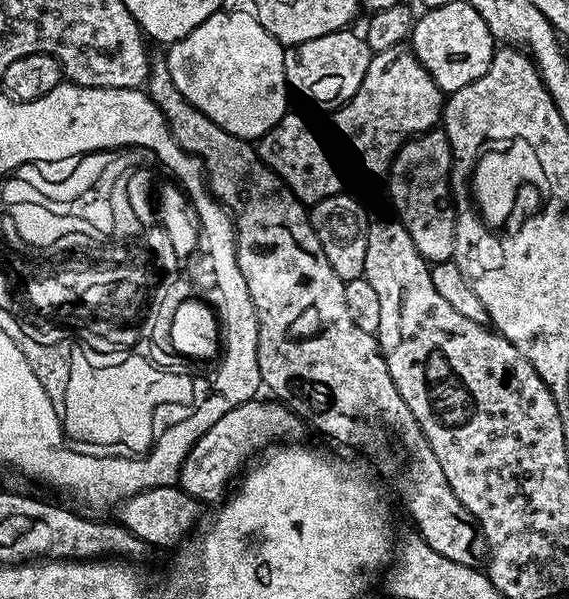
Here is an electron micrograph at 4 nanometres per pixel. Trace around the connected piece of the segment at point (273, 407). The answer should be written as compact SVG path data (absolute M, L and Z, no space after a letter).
M277 400L262 401L245 402L232 408L232 412L224 412L224 416L220 416L220 420L216 420L216 424L212 424L196 444L192 444L178 473L177 485L185 494L203 503L210 502L214 498L214 490L210 486L228 481L234 473L237 475L267 446L297 439L294 437L301 432L302 422L289 410L291 407Z

